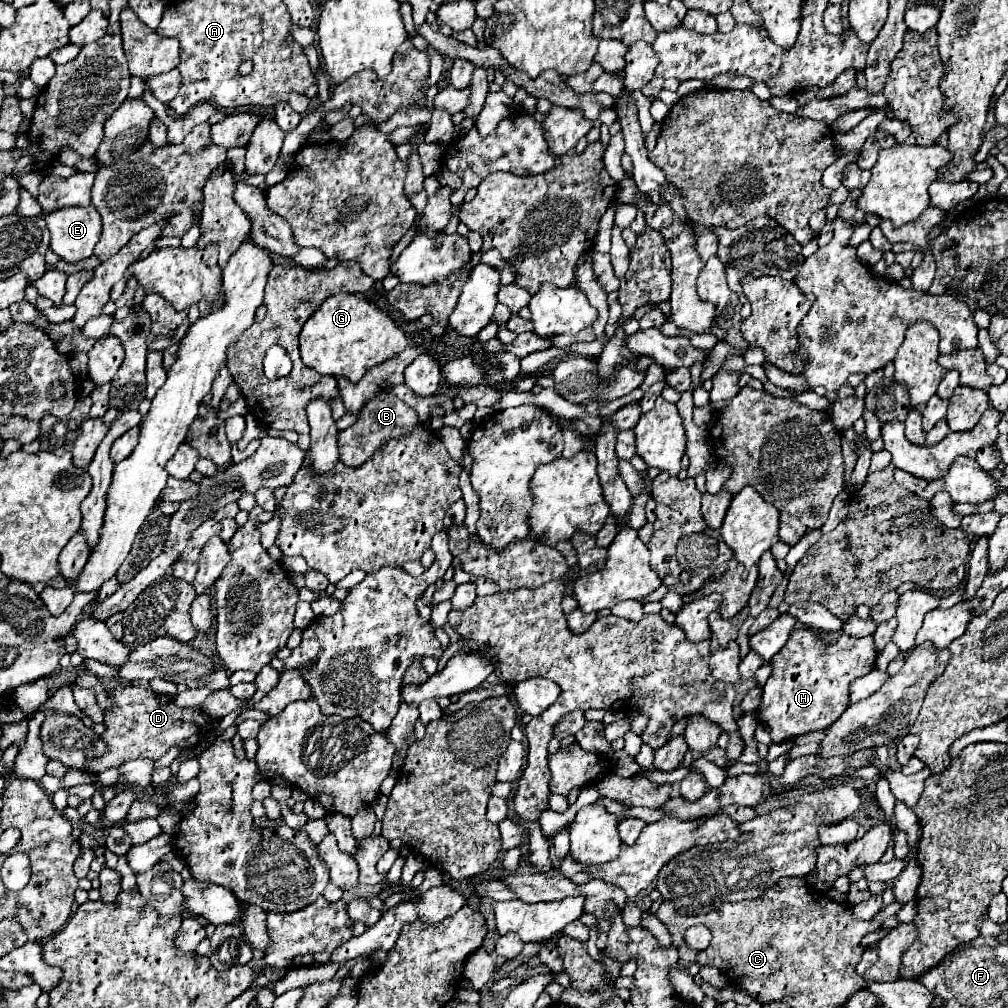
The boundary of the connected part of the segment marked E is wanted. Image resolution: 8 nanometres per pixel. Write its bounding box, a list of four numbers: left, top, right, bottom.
[44,206,102,262]

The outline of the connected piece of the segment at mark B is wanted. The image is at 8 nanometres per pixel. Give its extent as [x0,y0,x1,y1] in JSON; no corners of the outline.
[338,392,418,466]

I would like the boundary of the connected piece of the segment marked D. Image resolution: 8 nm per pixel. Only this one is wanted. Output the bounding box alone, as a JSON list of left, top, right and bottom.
[88,684,244,774]

